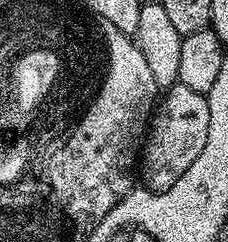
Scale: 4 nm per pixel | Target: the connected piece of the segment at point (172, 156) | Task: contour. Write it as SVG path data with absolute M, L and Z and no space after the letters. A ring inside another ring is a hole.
M178 83L162 93L157 107L151 117L147 139L143 141L141 153L141 180L152 192L164 192L193 166L197 154L205 150L205 138L209 138L209 102L204 93L189 90L189 86Z

